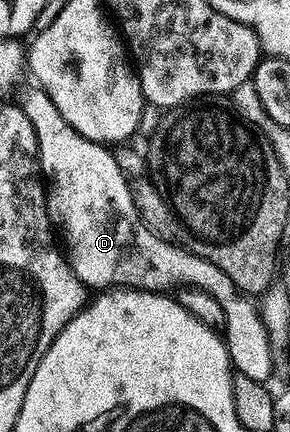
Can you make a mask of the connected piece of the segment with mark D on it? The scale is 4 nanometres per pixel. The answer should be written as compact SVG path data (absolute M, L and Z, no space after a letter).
M31 88L18 98L18 104L30 119L30 127L34 127L40 172L46 178L48 215L53 222L64 221L62 245L77 279L89 290L96 289L92 291L144 289L164 293L172 291L168 289L201 289L214 295L222 303L224 333L233 366L250 379L267 382L272 373L273 338L257 306L255 309L248 302L251 300L237 289L222 267L214 267L199 252L166 243L148 228L136 209L132 186L118 167L115 152L83 137L62 119L62 111L54 107L54 99L44 89Z

